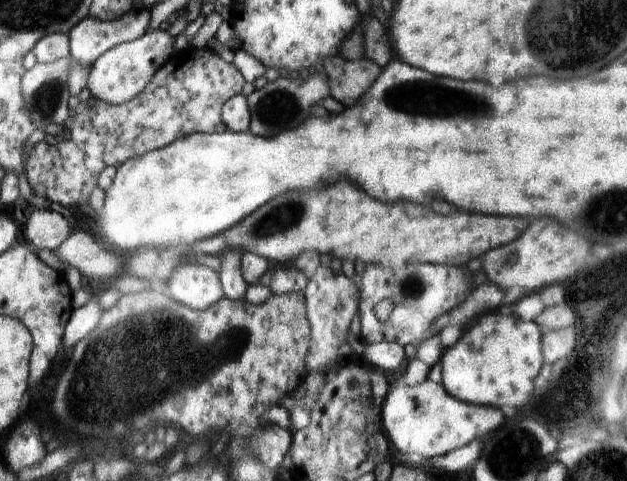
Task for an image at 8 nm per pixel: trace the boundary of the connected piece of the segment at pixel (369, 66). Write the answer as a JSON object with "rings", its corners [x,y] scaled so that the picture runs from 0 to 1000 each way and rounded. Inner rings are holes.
{"rings":[[[539,114],[523,121],[512,143],[518,154],[523,195],[545,220],[568,218],[574,200],[592,183],[611,146],[600,129],[581,116],[573,123],[545,125]]]}

